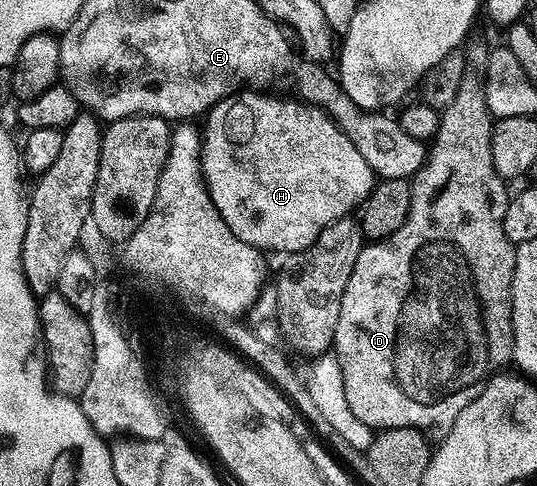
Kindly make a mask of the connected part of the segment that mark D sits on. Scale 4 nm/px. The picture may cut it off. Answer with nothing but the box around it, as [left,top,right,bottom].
[332,32,517,436]

